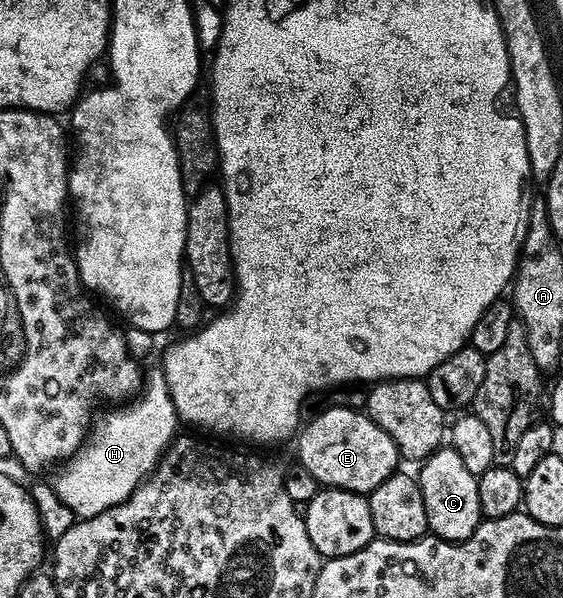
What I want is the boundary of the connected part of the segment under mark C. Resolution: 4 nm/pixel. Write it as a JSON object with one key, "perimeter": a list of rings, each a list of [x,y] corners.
{"perimeter":[[[439,447],[421,462],[419,473],[416,473],[416,480],[420,487],[420,495],[424,499],[424,511],[428,515],[430,524],[429,532],[436,537],[442,537],[445,541],[466,541],[476,531],[479,521],[483,520],[480,511],[480,491],[478,490],[478,478],[468,467],[464,467],[464,462],[460,460],[460,455],[449,447]]]}

